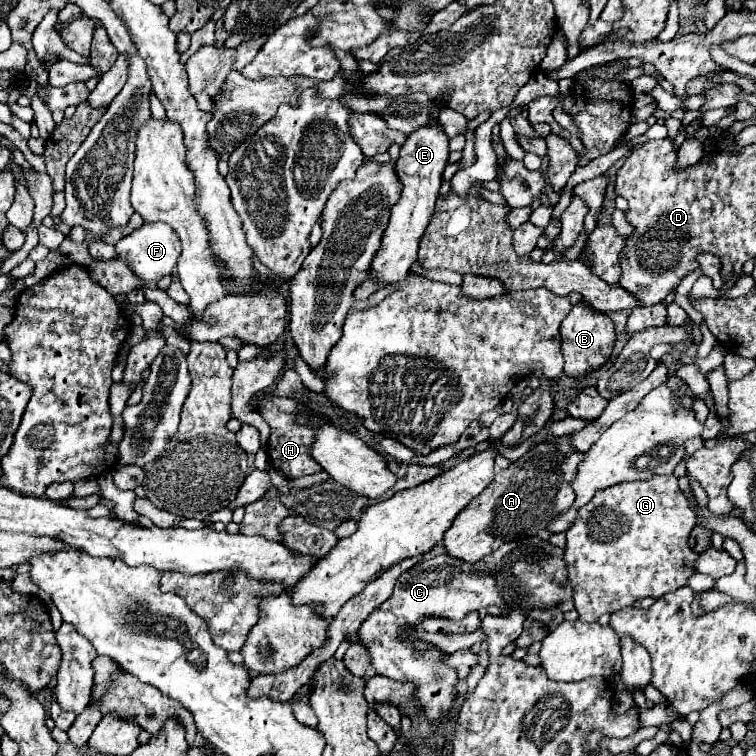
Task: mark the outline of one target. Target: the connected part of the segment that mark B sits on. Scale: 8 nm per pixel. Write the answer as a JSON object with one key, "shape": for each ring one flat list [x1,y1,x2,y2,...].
{"shape":[[579,302,571,308,561,324,561,352,565,356,565,374,569,378,581,378,601,368,611,356,615,344,615,324,605,312,597,312,587,302]]}

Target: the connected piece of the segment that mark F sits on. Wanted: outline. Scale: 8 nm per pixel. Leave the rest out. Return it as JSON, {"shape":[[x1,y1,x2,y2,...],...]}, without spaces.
{"shape":[[157,222,157,224,143,224,139,230,121,238,115,244,115,250,117,250,117,256,129,264,129,268,133,270,133,274,139,280,159,282,163,276,173,274,173,268,175,268,177,258,181,254,181,242,179,242,179,238,171,226]]}

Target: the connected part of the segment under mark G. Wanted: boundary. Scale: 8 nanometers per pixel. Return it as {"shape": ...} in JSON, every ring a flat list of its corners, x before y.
{"shape":[[651,476,649,480,621,482,603,490,597,490,589,504,581,506,573,526,567,530,565,564,569,580,573,584,575,610,585,622,595,622,601,614,611,614,645,596,659,598,685,586,687,578,695,572,697,554,689,546,689,534,695,526,695,514,689,508,685,494,677,486,677,478]]}

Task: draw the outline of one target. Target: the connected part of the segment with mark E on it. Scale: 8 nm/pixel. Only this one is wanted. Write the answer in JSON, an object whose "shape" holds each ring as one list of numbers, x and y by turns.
{"shape":[[431,124,431,128,415,130,401,146,401,154,399,160,395,162,395,170,403,184,403,192,399,202,391,210,391,220,383,234,381,250,373,258,371,274,369,274,371,280,381,284,401,282,407,276,411,264,417,260,419,240,433,216,441,188,441,174,447,166,447,158,449,158,449,138,437,124]]}

